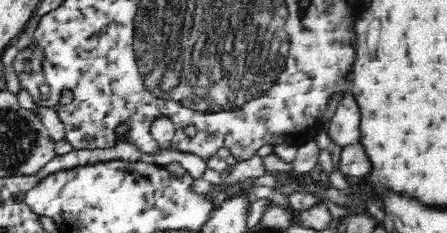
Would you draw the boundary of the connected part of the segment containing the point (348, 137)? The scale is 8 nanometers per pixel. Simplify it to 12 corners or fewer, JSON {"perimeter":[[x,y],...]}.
{"perimeter":[[350,92],[340,100],[328,134],[334,145],[361,143],[360,112]]}

